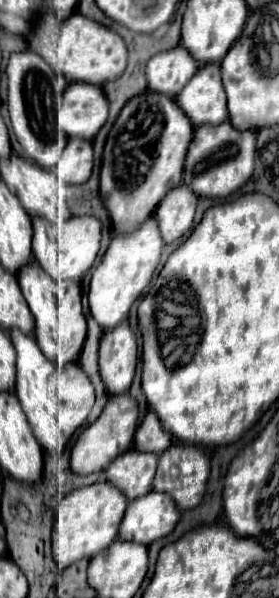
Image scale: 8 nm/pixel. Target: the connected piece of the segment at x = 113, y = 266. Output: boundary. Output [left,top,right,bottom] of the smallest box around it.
[90,217,164,331]

